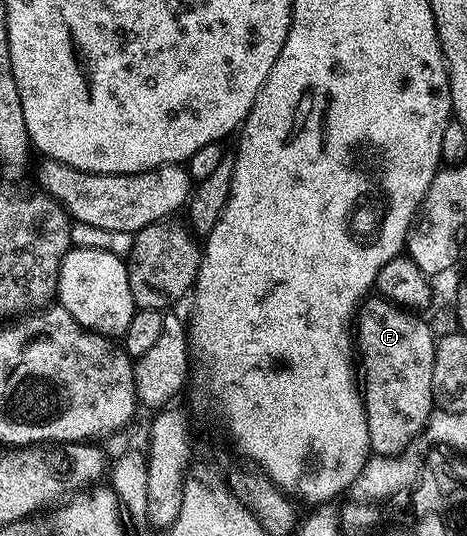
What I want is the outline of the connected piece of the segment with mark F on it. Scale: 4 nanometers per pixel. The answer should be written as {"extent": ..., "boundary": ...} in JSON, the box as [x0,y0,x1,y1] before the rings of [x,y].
{"extent":[355,295,436,456],"boundary":[[[377,295],[366,298],[355,315],[355,351],[363,369],[362,401],[369,448],[376,456],[396,456],[404,451],[424,430],[435,409],[432,383],[436,339],[427,319],[417,315]]]}

